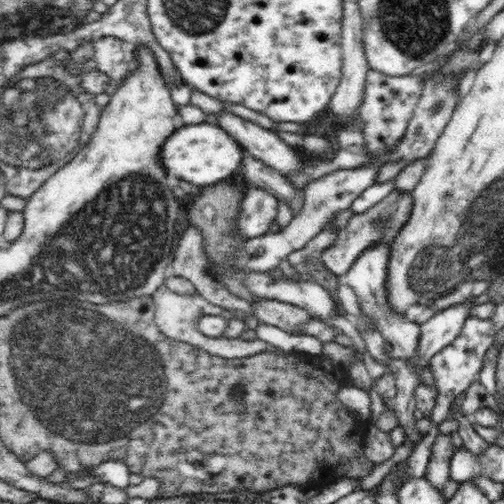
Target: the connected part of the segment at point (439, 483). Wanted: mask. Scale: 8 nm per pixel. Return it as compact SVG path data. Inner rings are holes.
M439 433L430 445L430 456L424 477L434 484L436 490L443 490L450 478L450 458L454 454L450 434Z

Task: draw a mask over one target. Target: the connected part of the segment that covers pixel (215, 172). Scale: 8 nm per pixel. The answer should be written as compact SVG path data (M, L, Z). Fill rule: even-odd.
M209 123L183 125L166 138L160 150L160 163L165 172L174 175L180 181L196 186L210 186L237 174L242 162L241 146L231 134L218 125Z

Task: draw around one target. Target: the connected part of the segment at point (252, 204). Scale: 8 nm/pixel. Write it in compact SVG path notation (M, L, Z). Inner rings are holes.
M249 185L238 218L232 224L232 233L246 238L264 236L270 232L278 216L278 199L269 192Z

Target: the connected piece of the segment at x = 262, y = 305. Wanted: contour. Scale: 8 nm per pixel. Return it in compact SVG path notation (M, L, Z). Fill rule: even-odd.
M261 299L251 305L259 321L291 335L302 335L302 325L312 319L307 310L279 300Z

